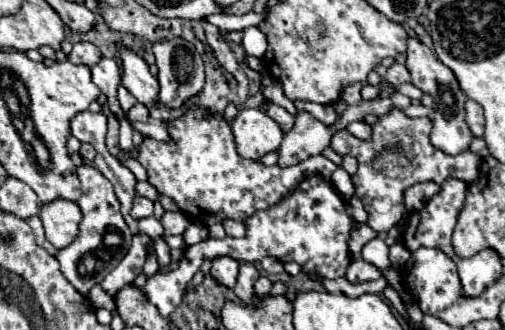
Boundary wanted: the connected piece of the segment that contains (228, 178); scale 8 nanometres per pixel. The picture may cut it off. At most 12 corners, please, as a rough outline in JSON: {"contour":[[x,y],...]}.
{"contour":[[198,105],[144,137],[148,183],[196,225],[246,221],[302,179],[290,167],[242,159],[230,123]]}

